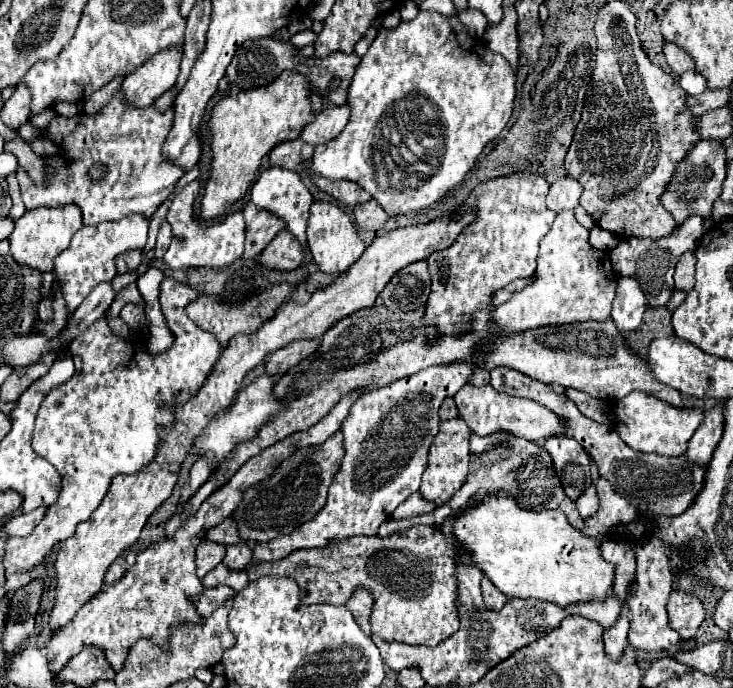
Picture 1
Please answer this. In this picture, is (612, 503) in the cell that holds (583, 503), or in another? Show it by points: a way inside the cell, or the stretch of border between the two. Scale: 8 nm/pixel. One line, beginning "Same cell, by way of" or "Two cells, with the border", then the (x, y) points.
Two cells, with the border (585, 519), (591, 518), (599, 510), (599, 498), (595, 486)

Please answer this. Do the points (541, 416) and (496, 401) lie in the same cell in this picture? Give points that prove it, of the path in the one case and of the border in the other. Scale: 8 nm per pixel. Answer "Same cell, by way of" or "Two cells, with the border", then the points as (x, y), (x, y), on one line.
Same cell, by way of (517, 412)

